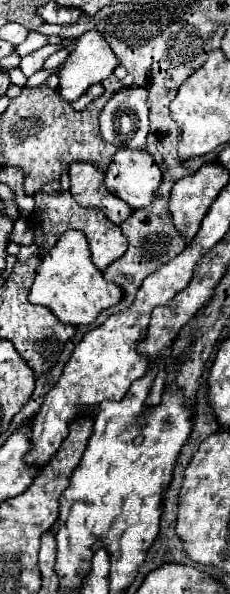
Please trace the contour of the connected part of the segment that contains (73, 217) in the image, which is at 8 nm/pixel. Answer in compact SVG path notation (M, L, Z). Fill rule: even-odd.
M58 180L47 183L35 194L35 210L29 218L29 226L35 234L33 242L43 250L51 250L63 232L81 230L87 238L87 244L91 250L91 260L101 272L111 262L121 258L127 250L127 238L123 236L121 228L111 224L111 220L107 220L105 216L99 216L99 212L91 212L91 208L79 208L79 204L75 204L75 198L70 191L63 190Z

